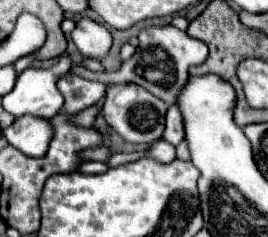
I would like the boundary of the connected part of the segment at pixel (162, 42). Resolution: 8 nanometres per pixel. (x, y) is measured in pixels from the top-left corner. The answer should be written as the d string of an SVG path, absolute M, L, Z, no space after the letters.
M171 25L165 27L145 27L139 33L139 51L123 63L123 67L117 73L91 73L83 67L81 77L91 79L91 81L103 81L103 83L135 83L143 89L147 89L151 95L159 97L161 101L167 101L167 105L173 105L179 91L187 83L189 77L189 67L199 65L207 59L207 45L199 39L189 37L185 31L179 31Z

